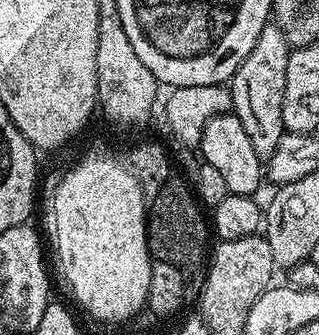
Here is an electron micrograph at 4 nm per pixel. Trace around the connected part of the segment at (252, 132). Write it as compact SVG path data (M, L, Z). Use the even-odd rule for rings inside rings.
M275 24L264 26L258 36L258 44L250 48L250 56L237 66L230 79L232 93L231 113L242 120L242 128L246 128L246 136L250 136L250 144L254 144L254 152L267 156L278 148L278 140L285 134L282 124L282 96L286 88L286 64L290 47L282 28Z

